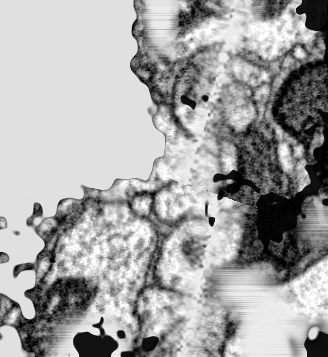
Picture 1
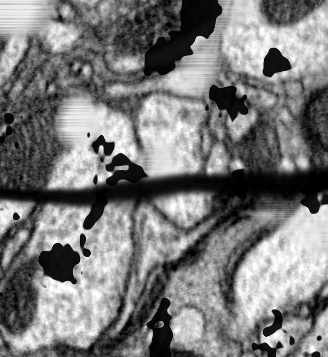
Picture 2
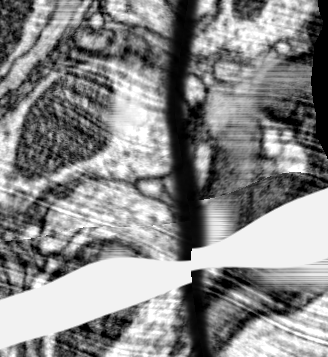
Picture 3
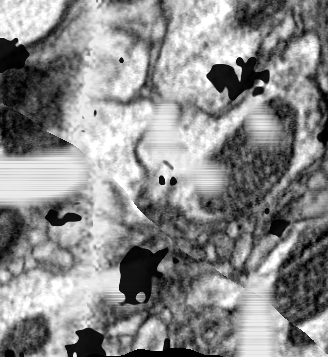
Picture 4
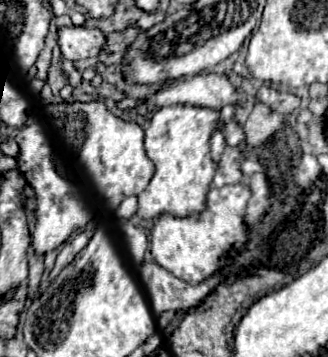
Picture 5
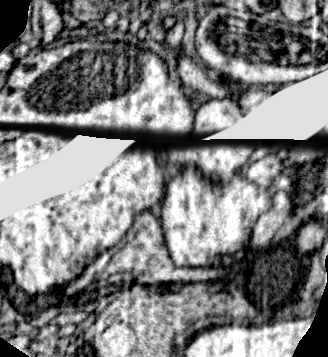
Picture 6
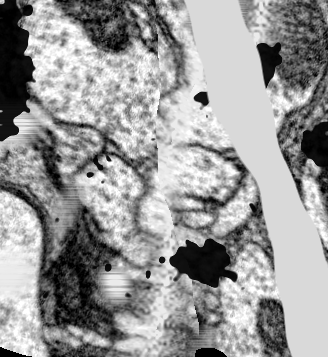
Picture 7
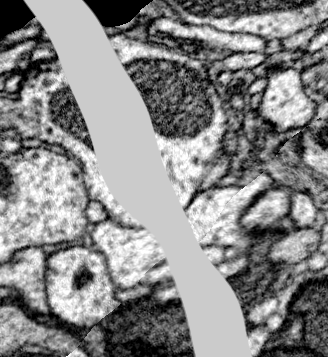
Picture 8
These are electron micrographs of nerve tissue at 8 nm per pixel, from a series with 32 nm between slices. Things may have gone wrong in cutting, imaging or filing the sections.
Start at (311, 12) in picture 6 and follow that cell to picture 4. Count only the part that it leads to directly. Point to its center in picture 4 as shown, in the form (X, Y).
(151, 342)

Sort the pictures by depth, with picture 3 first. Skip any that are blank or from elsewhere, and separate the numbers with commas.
3, 1, 8, 4, 7, 5, 2, 6

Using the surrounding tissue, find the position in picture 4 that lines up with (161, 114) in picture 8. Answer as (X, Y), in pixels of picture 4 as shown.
(231, 156)

